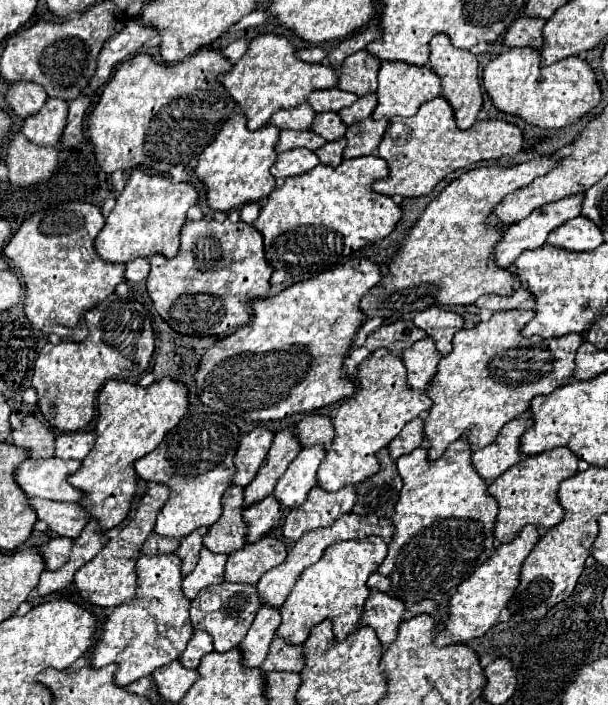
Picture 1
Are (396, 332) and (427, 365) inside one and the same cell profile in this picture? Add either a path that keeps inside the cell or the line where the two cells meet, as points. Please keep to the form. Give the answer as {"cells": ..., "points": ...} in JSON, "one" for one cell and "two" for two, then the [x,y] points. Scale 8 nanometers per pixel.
{"cells":"two","points":[[400,357],[403,354],[403,351],[406,351],[407,349],[409,349],[410,346],[413,346],[417,341],[424,339],[426,336]]}

